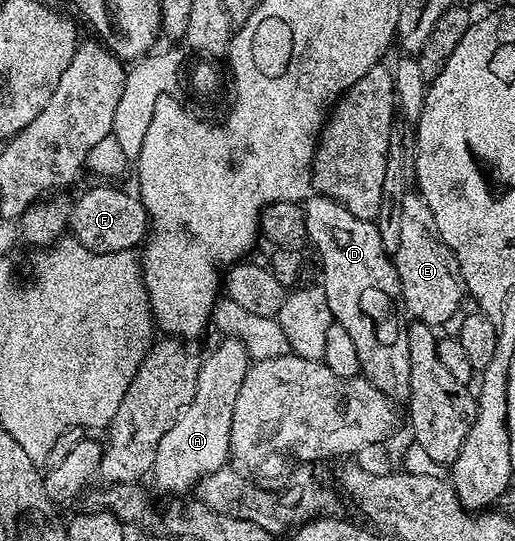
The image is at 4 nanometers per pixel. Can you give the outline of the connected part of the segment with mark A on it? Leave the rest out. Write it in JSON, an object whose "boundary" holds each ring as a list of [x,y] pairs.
{"boundary":[[[224,338],[224,341],[209,356],[203,357],[198,386],[190,406],[166,430],[162,442],[158,442],[158,454],[154,458],[151,475],[164,492],[184,494],[199,485],[203,476],[217,472],[229,463],[232,451],[232,419],[234,402],[238,402],[238,390],[248,373],[250,357],[244,341],[239,338]]]}

